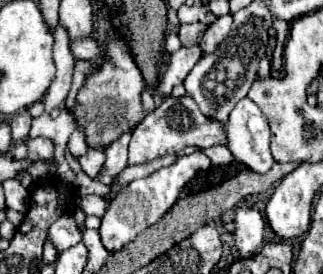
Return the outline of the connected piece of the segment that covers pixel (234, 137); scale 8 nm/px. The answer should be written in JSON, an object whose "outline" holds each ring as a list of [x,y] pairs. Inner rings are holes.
{"outline":[[[242,98],[230,112],[228,150],[238,162],[260,174],[268,172],[274,164],[270,154],[270,126],[250,98]]]}

